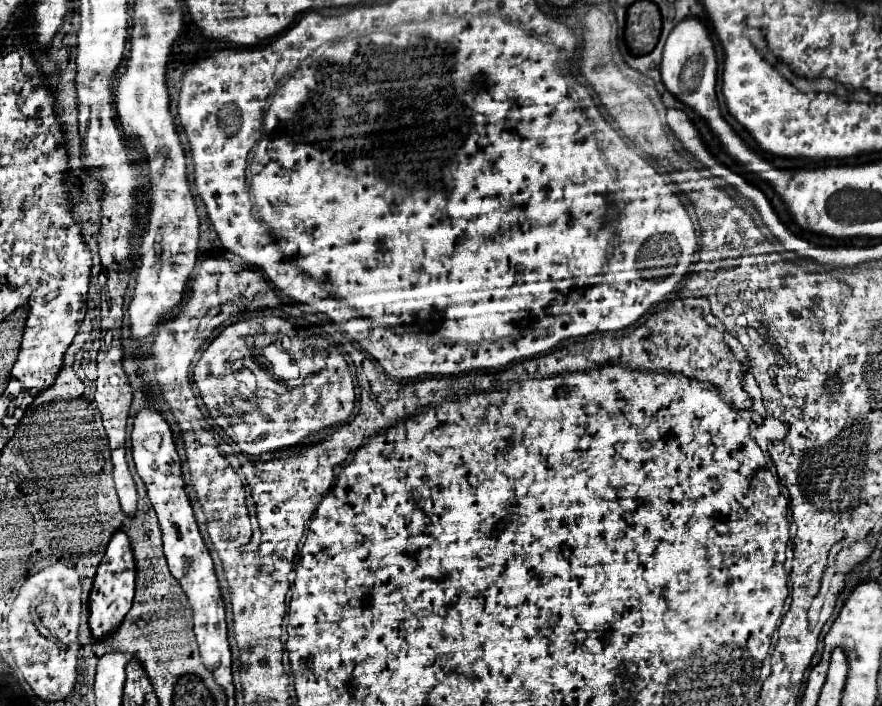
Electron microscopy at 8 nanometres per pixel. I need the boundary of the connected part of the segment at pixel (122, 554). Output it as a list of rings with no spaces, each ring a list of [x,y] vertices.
[[[118,531],[114,533],[106,555],[98,567],[96,573],[96,581],[90,593],[90,619],[88,619],[88,627],[92,631],[92,639],[106,639],[106,635],[110,635],[110,631],[114,631],[114,627],[118,627],[118,623],[122,623],[122,619],[126,617],[126,613],[132,607],[132,597],[134,597],[134,577],[136,577],[136,563],[134,563],[134,555],[132,555],[132,547],[128,537]]]

